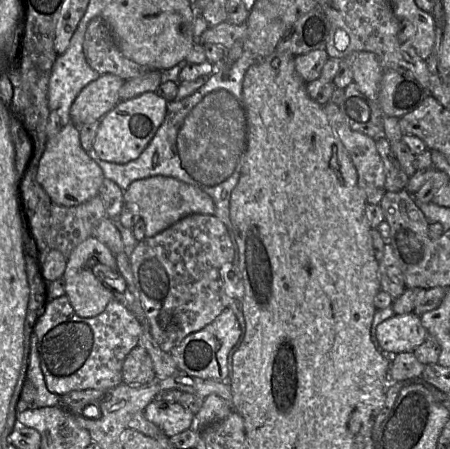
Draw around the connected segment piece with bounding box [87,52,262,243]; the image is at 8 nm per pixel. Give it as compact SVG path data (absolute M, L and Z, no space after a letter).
M244 52L237 61L226 68L222 60L219 63L220 68L216 68L206 77L205 83L197 91L181 100L168 102L162 124L135 160L125 164L117 164L100 160L92 150L87 153L100 167L104 177L113 181L123 191L135 180L158 175L171 177L199 188L211 197L215 206L214 215L227 227L233 243L234 235L229 213L230 195L238 182L247 146L247 124L242 100L242 81L247 69L258 59L262 58Z

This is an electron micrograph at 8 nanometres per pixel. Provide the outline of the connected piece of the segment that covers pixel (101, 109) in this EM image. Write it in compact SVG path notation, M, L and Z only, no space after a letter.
M102 74L87 84L71 105L71 123L79 127L100 121L120 102L118 92L123 84L123 79L112 74Z

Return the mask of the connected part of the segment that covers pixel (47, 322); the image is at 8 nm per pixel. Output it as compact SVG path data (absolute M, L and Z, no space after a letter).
M67 294L53 299L35 328L37 351L47 389L59 396L76 390L108 390L122 383L122 367L126 356L139 345L142 325L138 319L116 299L105 310L91 318L83 318L74 311Z

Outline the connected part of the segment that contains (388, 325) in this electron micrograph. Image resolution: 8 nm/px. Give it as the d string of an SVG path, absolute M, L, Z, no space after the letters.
M413 312L396 314L377 326L375 344L381 351L390 354L413 352L428 335L420 316Z

